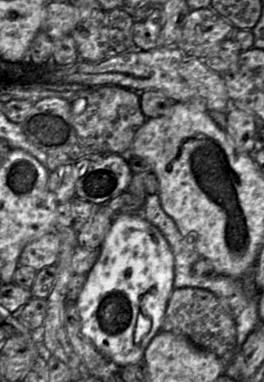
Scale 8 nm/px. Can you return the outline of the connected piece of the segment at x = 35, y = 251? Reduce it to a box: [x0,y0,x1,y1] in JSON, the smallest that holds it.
[19,232,60,271]

